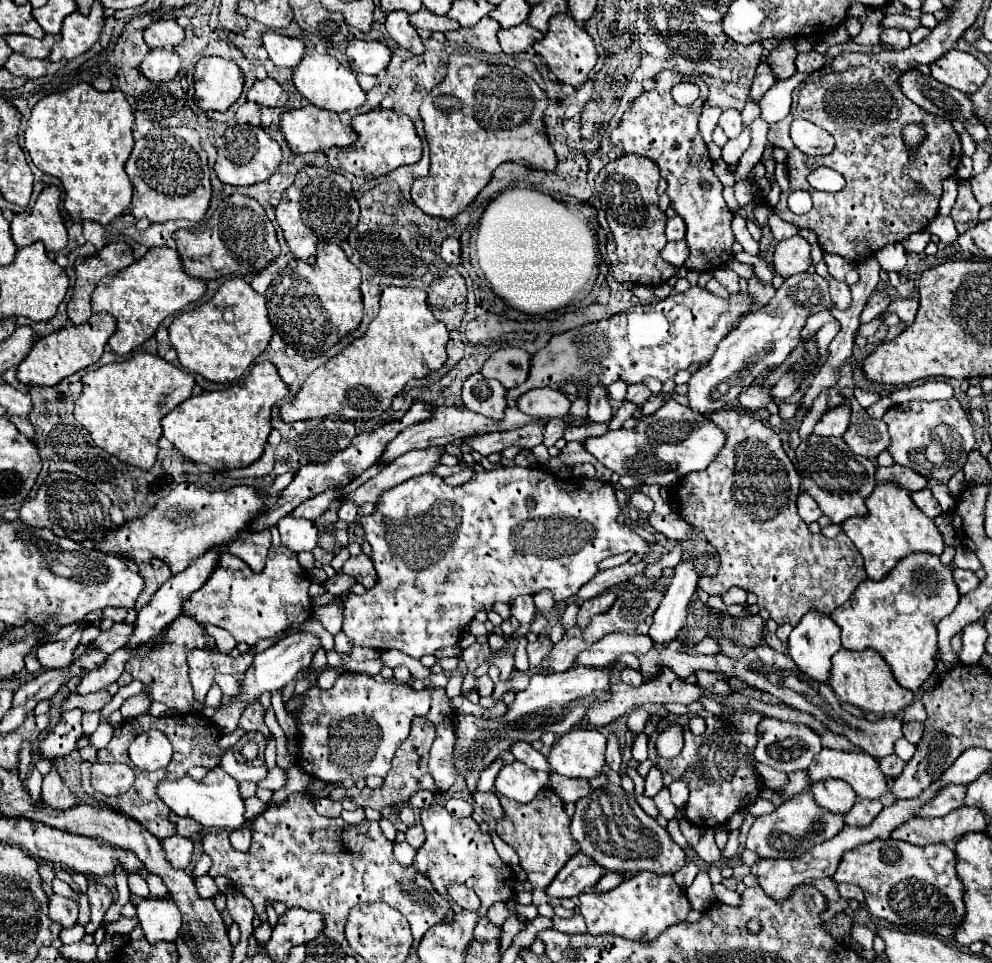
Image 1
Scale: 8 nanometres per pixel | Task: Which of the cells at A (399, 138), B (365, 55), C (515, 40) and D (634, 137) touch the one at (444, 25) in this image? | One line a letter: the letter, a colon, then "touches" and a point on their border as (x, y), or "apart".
A: apart
B: apart
C: apart
D: apart

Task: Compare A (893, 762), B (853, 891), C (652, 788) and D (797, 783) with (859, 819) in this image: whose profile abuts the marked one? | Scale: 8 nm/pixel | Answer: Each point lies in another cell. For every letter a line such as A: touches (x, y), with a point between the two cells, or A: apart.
A: apart
B: apart
C: apart
D: apart

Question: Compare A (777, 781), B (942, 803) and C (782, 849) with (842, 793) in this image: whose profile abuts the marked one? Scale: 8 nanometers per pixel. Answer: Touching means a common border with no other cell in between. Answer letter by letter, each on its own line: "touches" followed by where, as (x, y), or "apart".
A: apart
B: apart
C: touches (821, 806)

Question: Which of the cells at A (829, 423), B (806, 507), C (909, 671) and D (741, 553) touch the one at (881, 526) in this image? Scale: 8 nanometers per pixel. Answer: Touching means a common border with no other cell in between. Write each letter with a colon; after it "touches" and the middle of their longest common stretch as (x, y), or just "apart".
A: apart
B: apart
C: touches (903, 558)
D: touches (858, 552)

